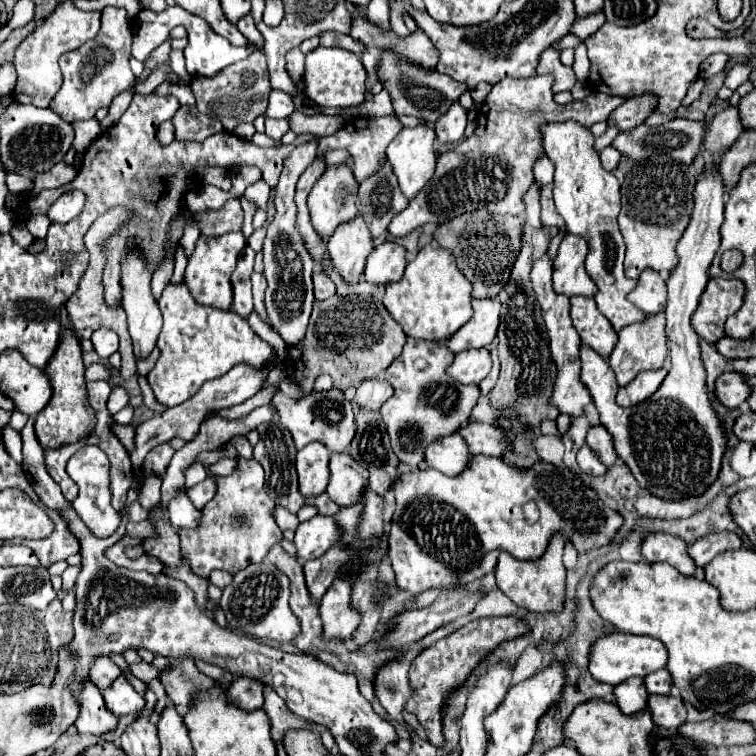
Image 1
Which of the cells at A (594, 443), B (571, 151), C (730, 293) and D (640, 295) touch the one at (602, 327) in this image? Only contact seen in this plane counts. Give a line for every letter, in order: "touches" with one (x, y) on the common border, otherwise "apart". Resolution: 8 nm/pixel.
A: apart
B: touches (604, 314)
C: apart
D: apart

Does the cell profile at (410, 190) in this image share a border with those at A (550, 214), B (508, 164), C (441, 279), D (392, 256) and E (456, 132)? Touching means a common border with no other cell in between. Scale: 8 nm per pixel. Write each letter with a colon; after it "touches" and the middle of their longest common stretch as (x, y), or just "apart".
A: apart
B: touches (429, 179)
C: apart
D: apart
E: touches (435, 133)

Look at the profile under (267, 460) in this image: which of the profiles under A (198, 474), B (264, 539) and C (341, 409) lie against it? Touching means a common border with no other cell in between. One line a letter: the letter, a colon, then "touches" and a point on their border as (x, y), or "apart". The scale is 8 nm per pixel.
A: apart
B: touches (264, 480)
C: touches (288, 431)

